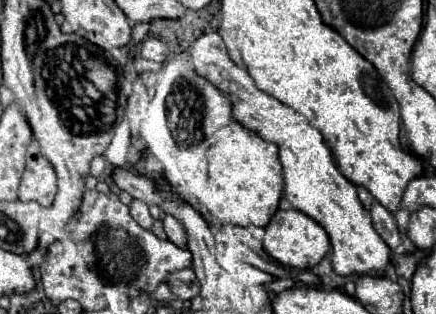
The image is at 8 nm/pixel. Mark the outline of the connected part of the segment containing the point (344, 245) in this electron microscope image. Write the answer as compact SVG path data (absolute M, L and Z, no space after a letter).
M243 100L231 102L231 118L237 120L243 128L255 132L259 138L273 142L277 146L279 162L283 166L283 180L285 180L285 198L291 202L293 208L305 212L307 216L315 218L321 226L325 226L331 244L333 244L333 268L339 274L361 275L369 271L381 274L390 264L392 252L381 236L373 230L369 212L361 206L355 186L337 170L333 152L327 146L321 130L311 126L307 120L279 126L261 114L257 114L249 104Z

